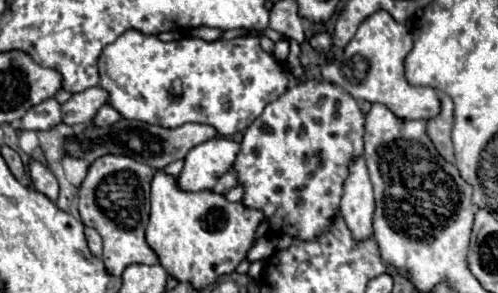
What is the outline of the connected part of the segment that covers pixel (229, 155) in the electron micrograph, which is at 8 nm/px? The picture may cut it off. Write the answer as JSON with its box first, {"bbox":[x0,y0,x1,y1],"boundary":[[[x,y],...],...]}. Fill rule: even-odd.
{"bbox":[177,136,239,192],"boundary":[[[223,136],[195,146],[183,160],[183,170],[177,176],[177,186],[185,192],[211,190],[217,178],[233,166],[237,152],[239,144]]]}

